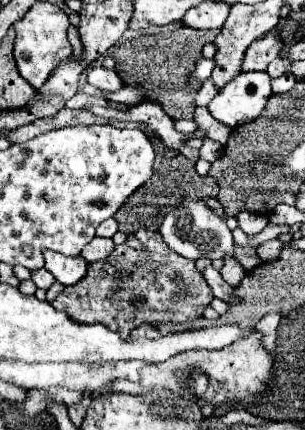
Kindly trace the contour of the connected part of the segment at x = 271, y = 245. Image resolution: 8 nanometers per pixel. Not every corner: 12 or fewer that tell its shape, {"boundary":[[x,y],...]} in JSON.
{"boundary":[[270,239],[258,247],[264,261],[276,261],[284,249],[280,239]]}

